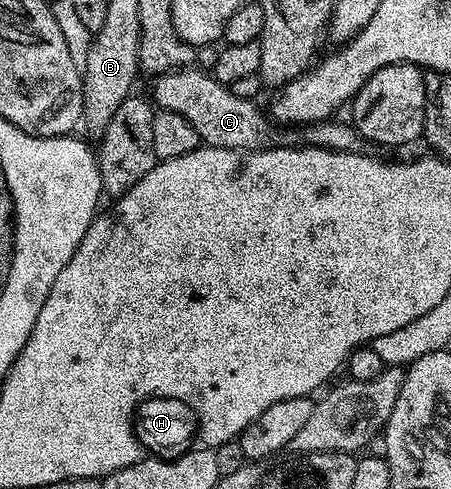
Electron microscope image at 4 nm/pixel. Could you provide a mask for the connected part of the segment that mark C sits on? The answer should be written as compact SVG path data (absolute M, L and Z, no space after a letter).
M191 66L180 71L168 71L165 75L156 76L152 83L152 102L162 111L187 117L187 121L195 125L195 133L199 133L204 146L236 151L260 151L275 142L284 146L294 146L298 142L298 132L293 129L284 130L286 132L275 139L276 128L266 112L264 115L252 99L235 97L233 91L226 84L214 79L208 70Z

